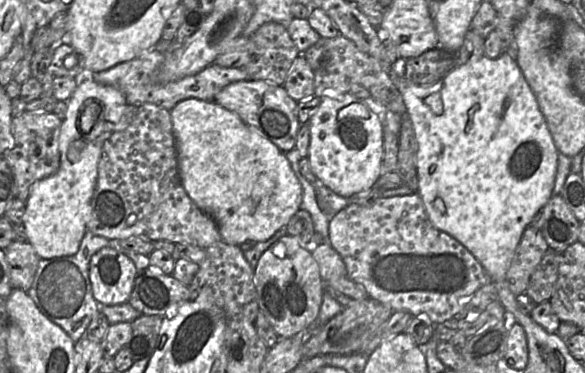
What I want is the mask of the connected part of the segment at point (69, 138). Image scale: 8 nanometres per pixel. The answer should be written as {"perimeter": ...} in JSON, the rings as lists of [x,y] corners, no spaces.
{"perimeter":[[[85,73],[79,79],[75,91],[67,102],[67,109],[62,119],[59,135],[60,167],[52,175],[36,181],[32,186],[25,203],[22,224],[27,241],[33,246],[41,259],[74,255],[87,231],[91,219],[91,199],[97,178],[101,150],[109,132],[102,132],[94,141],[86,138],[92,129],[82,133],[79,122],[86,105],[98,102],[101,113],[98,119],[117,124],[126,109],[127,102],[123,93],[114,86],[95,82]]]}

